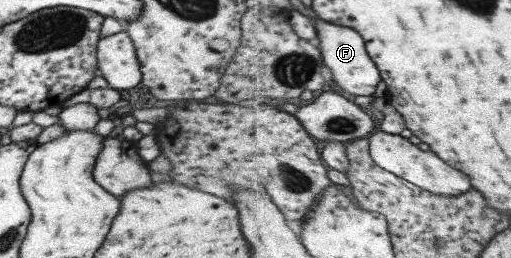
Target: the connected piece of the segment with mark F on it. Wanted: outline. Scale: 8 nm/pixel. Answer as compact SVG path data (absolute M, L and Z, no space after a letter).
M320 17L316 18L315 25L318 29L319 47L323 52L324 64L331 70L337 90L351 98L359 95L374 95L382 77L367 51L366 41L360 32Z

